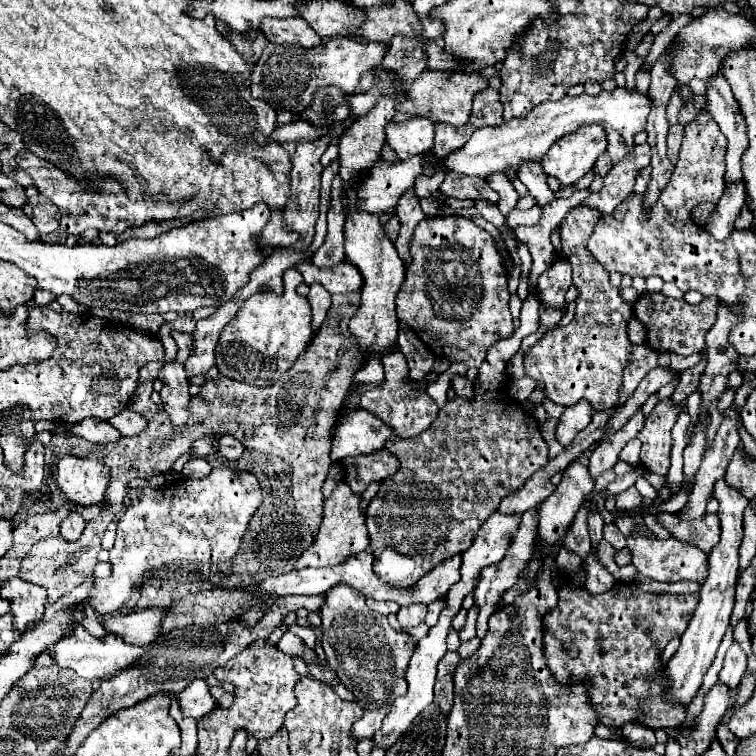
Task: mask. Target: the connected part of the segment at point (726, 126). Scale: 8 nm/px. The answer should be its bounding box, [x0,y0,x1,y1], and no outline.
[705,76,749,184]

